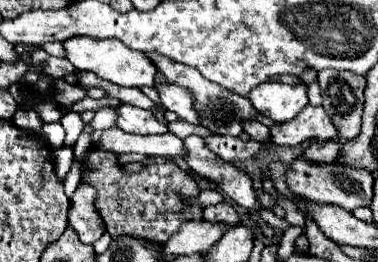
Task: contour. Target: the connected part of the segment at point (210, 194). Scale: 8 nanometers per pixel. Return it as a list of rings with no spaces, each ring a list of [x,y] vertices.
[[[201,191],[197,199],[185,199],[185,203],[201,203],[201,207],[216,205],[217,201],[223,201],[223,195],[219,195],[217,191]]]

